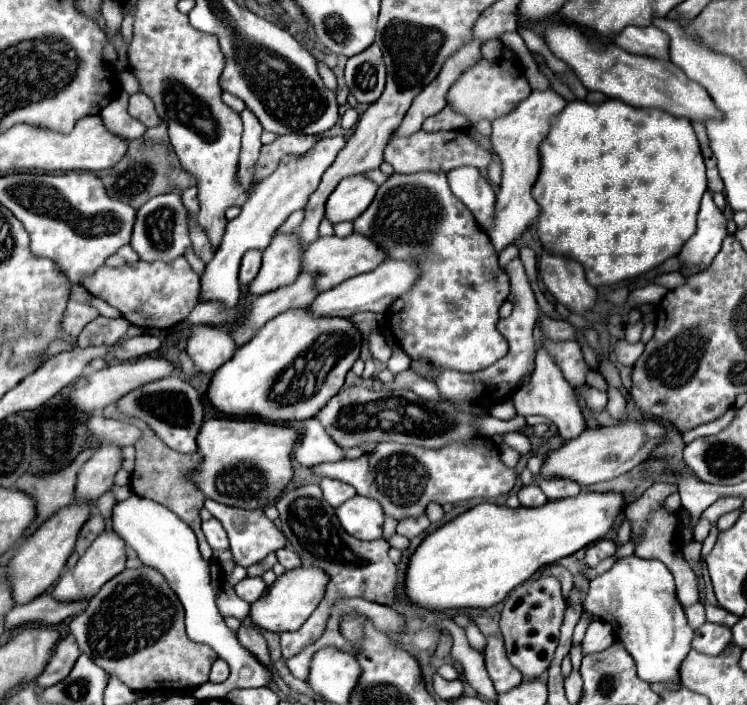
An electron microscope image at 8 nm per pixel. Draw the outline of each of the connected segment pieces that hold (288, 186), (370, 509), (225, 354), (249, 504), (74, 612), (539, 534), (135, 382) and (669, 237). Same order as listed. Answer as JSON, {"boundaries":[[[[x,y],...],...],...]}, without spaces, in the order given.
{"boundaries":[[[[334,136],[334,138],[322,138],[318,140],[306,154],[288,154],[280,160],[278,168],[256,182],[256,188],[248,194],[246,204],[242,206],[242,212],[238,218],[230,220],[226,226],[226,234],[222,238],[220,248],[216,250],[214,258],[206,264],[206,270],[202,274],[202,290],[200,296],[204,302],[208,300],[220,300],[228,308],[234,306],[240,298],[240,284],[238,284],[238,268],[240,260],[246,250],[266,250],[272,242],[272,236],[276,230],[286,222],[286,218],[294,210],[302,210],[312,196],[312,192],[318,188],[322,174],[330,168],[330,164],[336,160],[338,152],[346,146],[346,136]]],[[[354,496],[338,506],[336,516],[342,528],[358,540],[376,540],[382,536],[384,512],[376,500]]],[[[192,326],[186,346],[188,356],[196,364],[196,372],[212,374],[236,352],[236,342],[226,328],[220,326]]],[[[216,416],[204,422],[198,434],[198,452],[204,456],[200,470],[196,470],[190,480],[212,500],[244,510],[266,508],[274,504],[284,492],[286,484],[292,480],[292,450],[300,440],[300,432],[286,424],[270,424],[264,420],[236,420],[226,416]]],[[[44,594],[40,598],[34,598],[28,604],[14,606],[12,612],[6,616],[6,630],[12,626],[20,626],[24,622],[38,620],[40,624],[56,626],[68,616],[78,616],[86,610],[88,600],[76,600],[76,602],[58,602],[50,598],[50,594]]],[[[584,490],[576,498],[548,500],[544,506],[536,508],[508,508],[492,502],[482,502],[468,512],[460,514],[452,522],[440,526],[436,532],[426,536],[426,540],[410,556],[408,576],[406,576],[406,594],[408,598],[430,610],[448,610],[448,608],[490,608],[502,602],[510,590],[532,578],[542,566],[554,564],[560,558],[566,558],[580,548],[604,538],[620,512],[634,502],[630,494],[618,492],[590,492]]],[[[140,358],[136,362],[114,362],[114,364],[108,364],[108,368],[104,368],[104,370],[90,372],[90,374],[78,378],[78,382],[74,384],[74,388],[70,392],[70,400],[78,410],[82,410],[86,414],[100,412],[102,408],[120,400],[122,396],[140,388],[142,384],[150,384],[154,380],[162,380],[172,374],[174,374],[174,364],[170,364],[164,358]]],[[[582,100],[570,102],[558,116],[552,120],[552,128],[548,138],[540,146],[540,156],[542,156],[542,172],[538,176],[538,182],[532,190],[538,206],[540,206],[540,216],[536,222],[538,228],[538,238],[542,242],[542,248],[550,254],[558,254],[568,260],[576,260],[584,266],[586,270],[586,280],[592,286],[614,286],[624,280],[638,278],[640,274],[660,266],[664,260],[678,256],[686,240],[696,232],[696,214],[700,208],[700,200],[704,192],[708,190],[706,186],[706,168],[704,168],[704,158],[696,140],[696,134],[692,130],[692,124],[688,118],[676,118],[664,110],[650,108],[650,110],[640,110],[632,108],[620,100],[606,100],[602,104],[588,104]]]]}

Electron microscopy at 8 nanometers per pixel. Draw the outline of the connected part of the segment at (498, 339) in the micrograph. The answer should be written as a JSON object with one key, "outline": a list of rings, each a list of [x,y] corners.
{"outline":[[[392,174],[378,188],[376,200],[372,200],[372,204],[354,220],[354,230],[376,240],[390,258],[420,264],[422,276],[418,284],[392,304],[388,312],[394,314],[384,314],[386,328],[412,360],[428,358],[458,372],[478,372],[506,356],[508,342],[496,330],[496,322],[500,320],[498,308],[510,294],[510,282],[498,264],[498,254],[488,234],[476,224],[472,212],[468,212],[468,208],[452,194],[446,174]]]}

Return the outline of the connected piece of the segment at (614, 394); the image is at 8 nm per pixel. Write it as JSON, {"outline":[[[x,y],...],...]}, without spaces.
{"outline":[[[608,386],[608,412],[616,418],[620,418],[620,414],[626,409],[626,400],[614,386]]]}

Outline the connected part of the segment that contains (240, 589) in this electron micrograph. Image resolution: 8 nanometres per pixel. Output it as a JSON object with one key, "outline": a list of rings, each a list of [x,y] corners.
{"outline":[[[244,578],[242,582],[236,584],[234,590],[242,600],[246,600],[248,604],[254,604],[264,594],[266,584],[262,578]]]}

